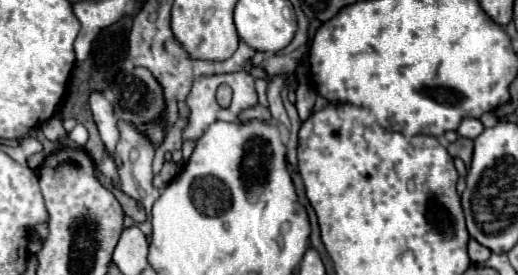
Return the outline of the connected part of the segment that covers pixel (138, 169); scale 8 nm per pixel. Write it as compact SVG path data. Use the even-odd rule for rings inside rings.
M120 121L120 133L122 137L126 137L125 141L118 141L116 146L116 159L121 160L121 165L118 167L118 186L128 196L142 203L147 219L144 223L139 224L139 228L146 235L152 233L151 211L153 204L160 196L160 191L153 186L152 179L152 157L156 151L156 145L150 145L150 141L146 141L146 137L142 137L142 133L138 133L138 129L134 129L134 125L126 125L126 121Z

